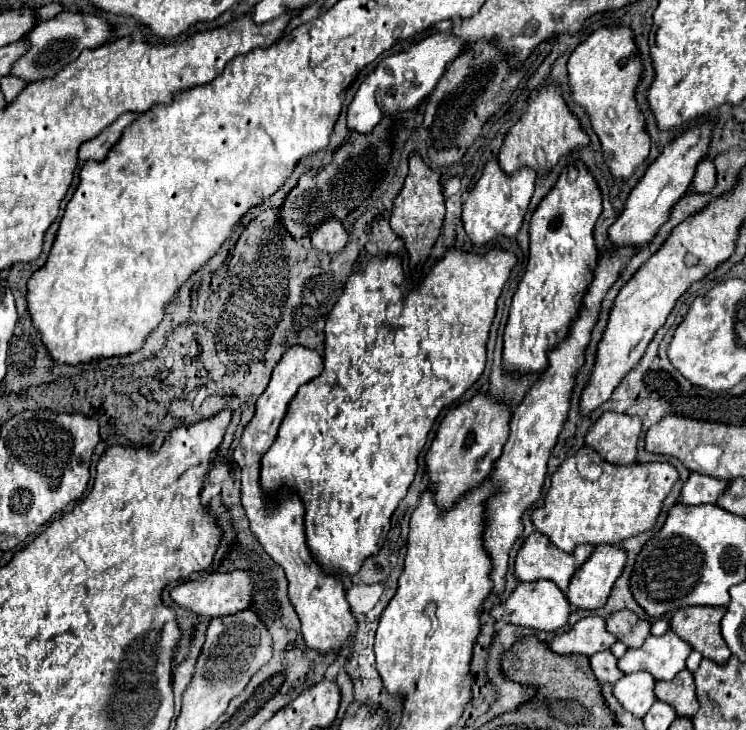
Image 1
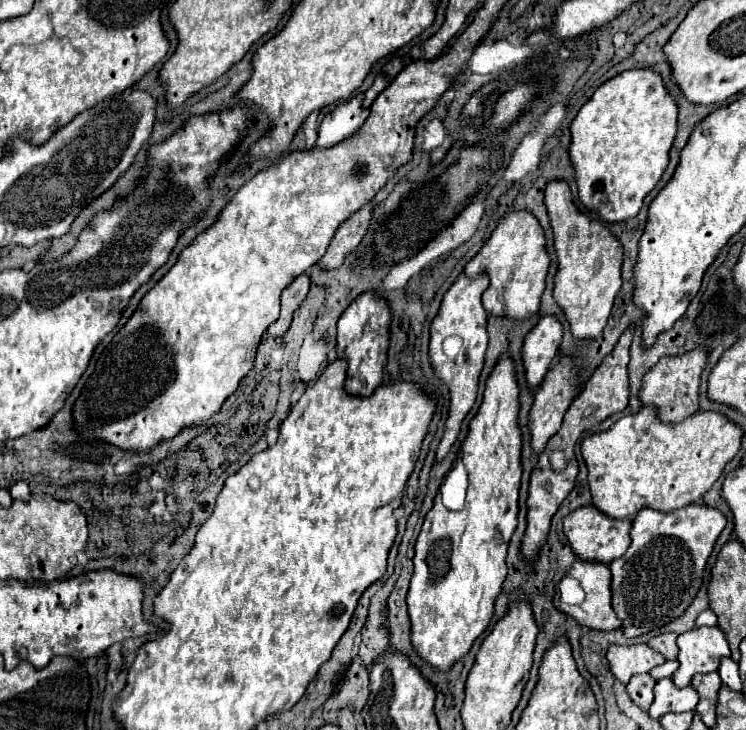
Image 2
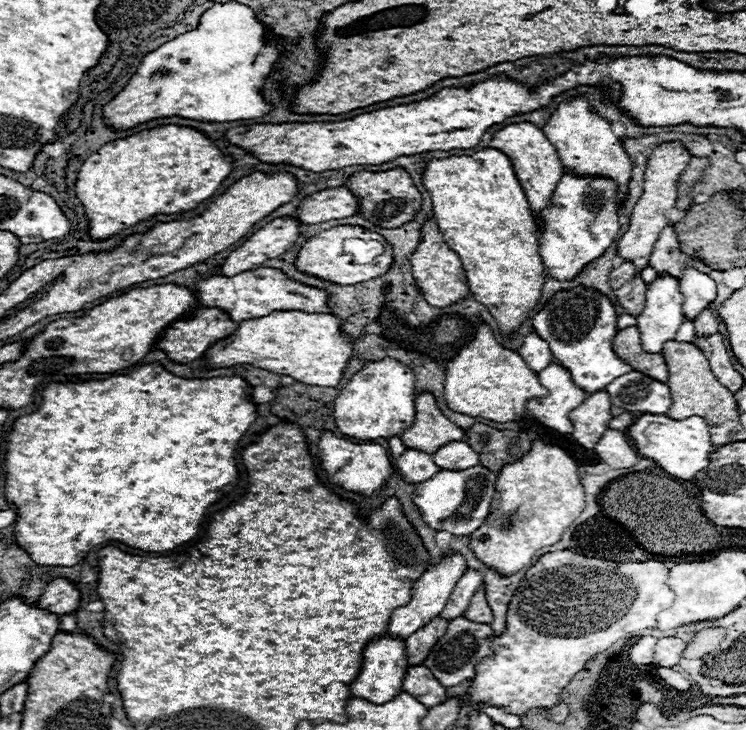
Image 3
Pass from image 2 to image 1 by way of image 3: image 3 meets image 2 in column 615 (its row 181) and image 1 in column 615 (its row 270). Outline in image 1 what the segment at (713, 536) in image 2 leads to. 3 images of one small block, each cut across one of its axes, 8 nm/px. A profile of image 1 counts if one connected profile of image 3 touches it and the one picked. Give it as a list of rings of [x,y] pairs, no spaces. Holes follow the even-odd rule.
[[[596,546],[590,560],[574,572],[566,598],[576,608],[602,608],[626,562],[626,552],[618,546]]]

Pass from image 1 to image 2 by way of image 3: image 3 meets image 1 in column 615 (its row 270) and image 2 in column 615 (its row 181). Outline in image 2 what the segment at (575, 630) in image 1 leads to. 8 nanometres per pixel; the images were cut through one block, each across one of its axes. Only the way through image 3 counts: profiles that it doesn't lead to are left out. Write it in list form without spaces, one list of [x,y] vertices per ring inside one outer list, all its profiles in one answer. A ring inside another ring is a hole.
[[[636,644],[636,646],[610,646],[608,648],[608,664],[616,680],[622,684],[628,684],[628,680],[634,674],[648,674],[654,666],[664,664],[664,656],[660,652],[654,652],[648,644]]]

